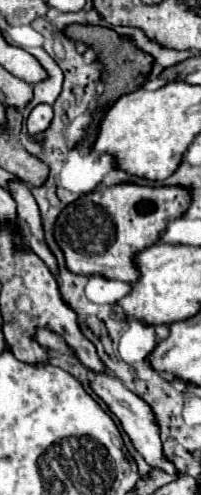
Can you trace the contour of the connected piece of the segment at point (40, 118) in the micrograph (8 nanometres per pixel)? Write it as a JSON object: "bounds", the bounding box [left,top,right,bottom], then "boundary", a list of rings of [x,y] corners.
{"bounds":[27,105,53,135],"boundary":[[[39,105],[31,111],[29,119],[27,119],[27,131],[31,135],[41,135],[49,129],[51,125],[51,119],[53,119],[53,107],[49,105]]]}

